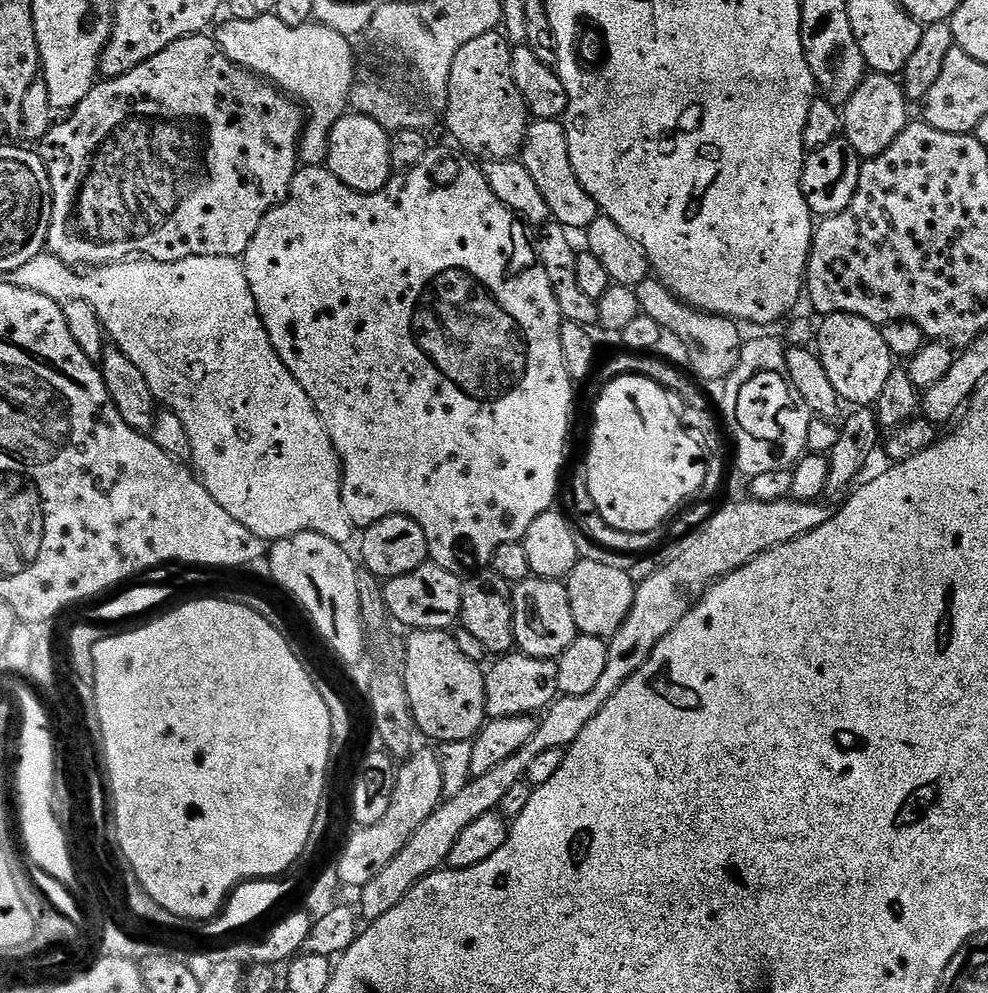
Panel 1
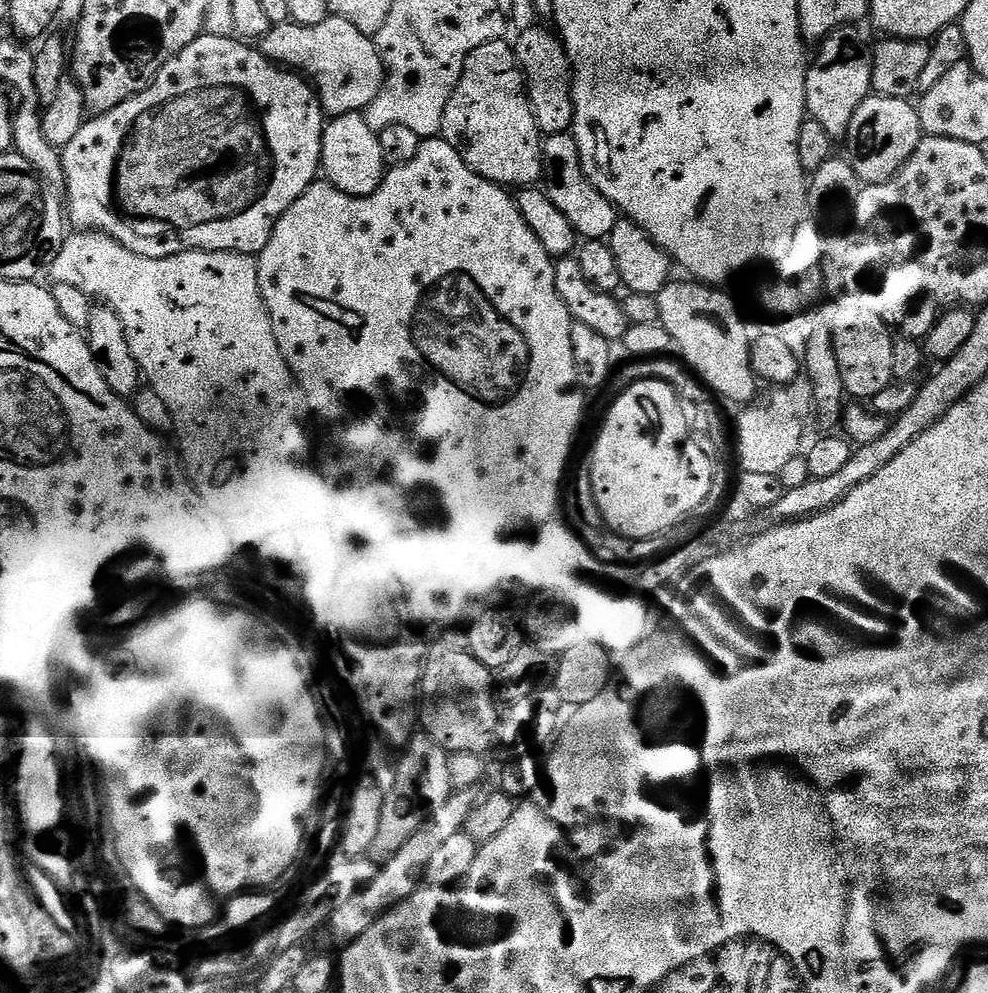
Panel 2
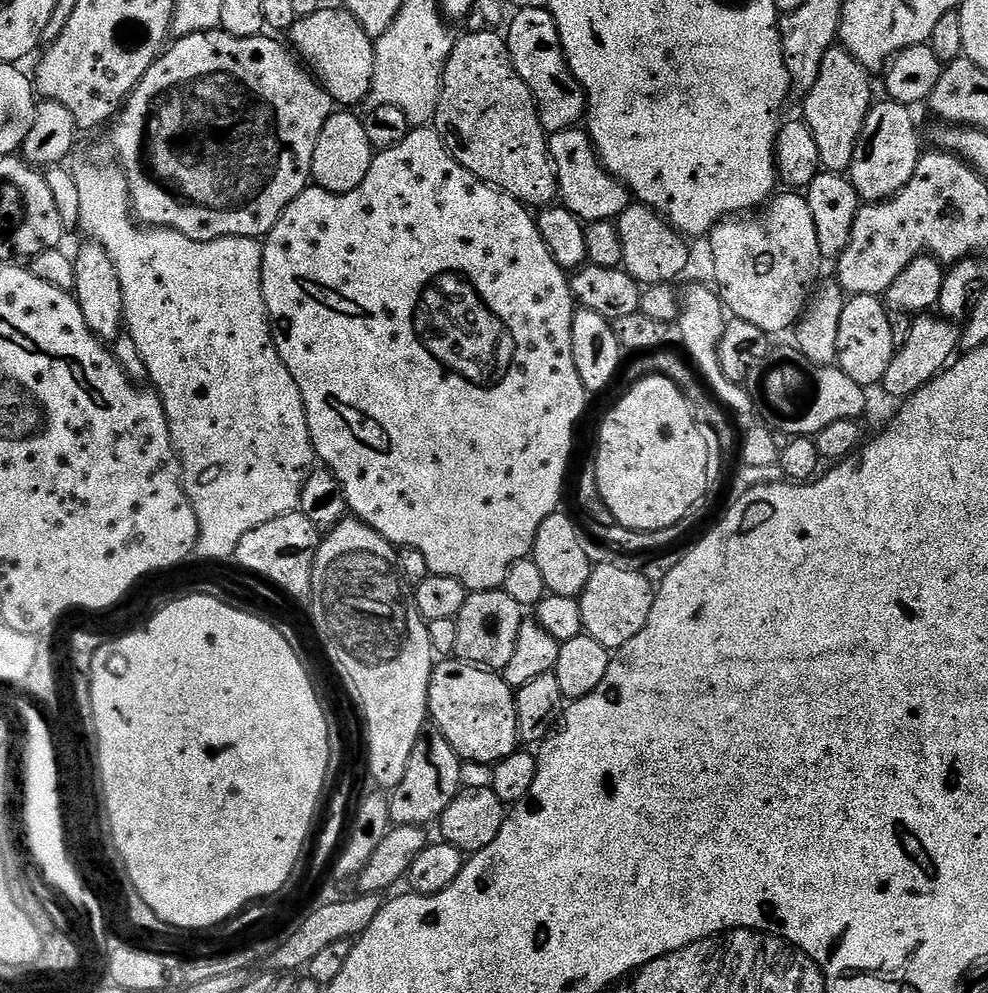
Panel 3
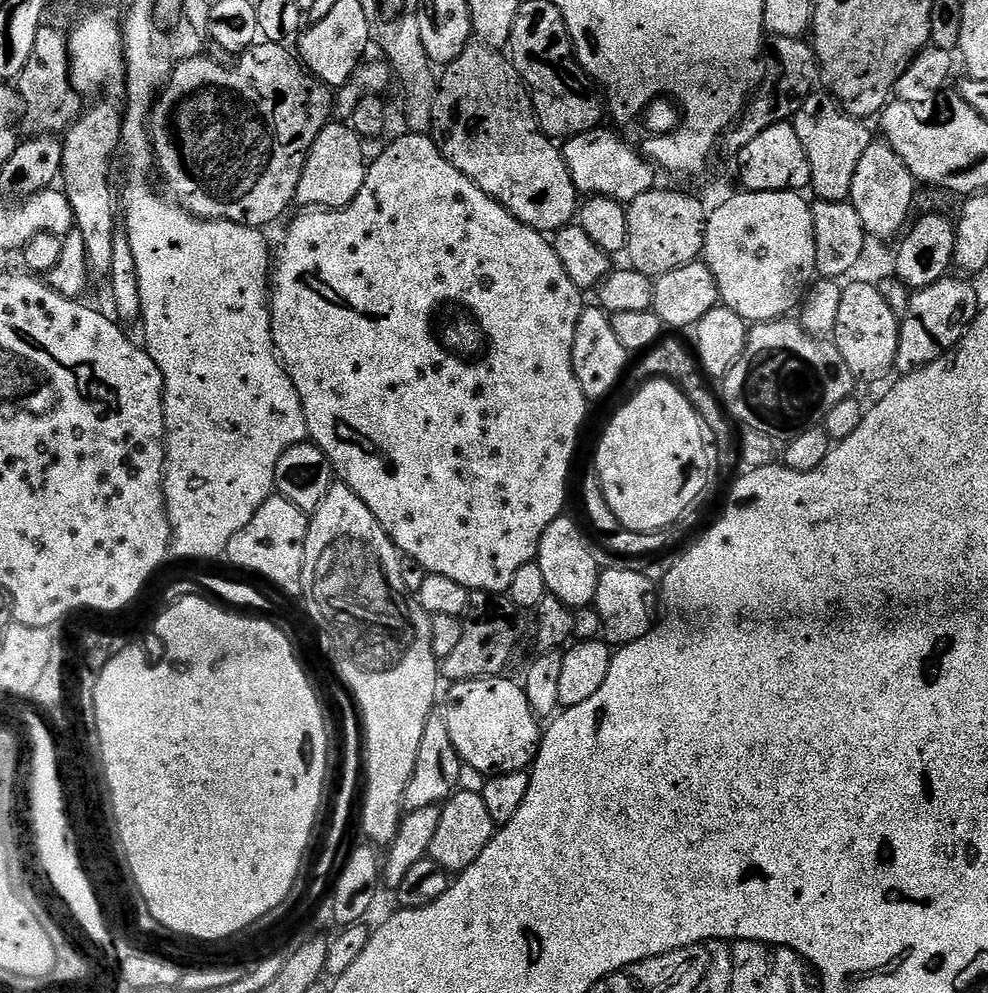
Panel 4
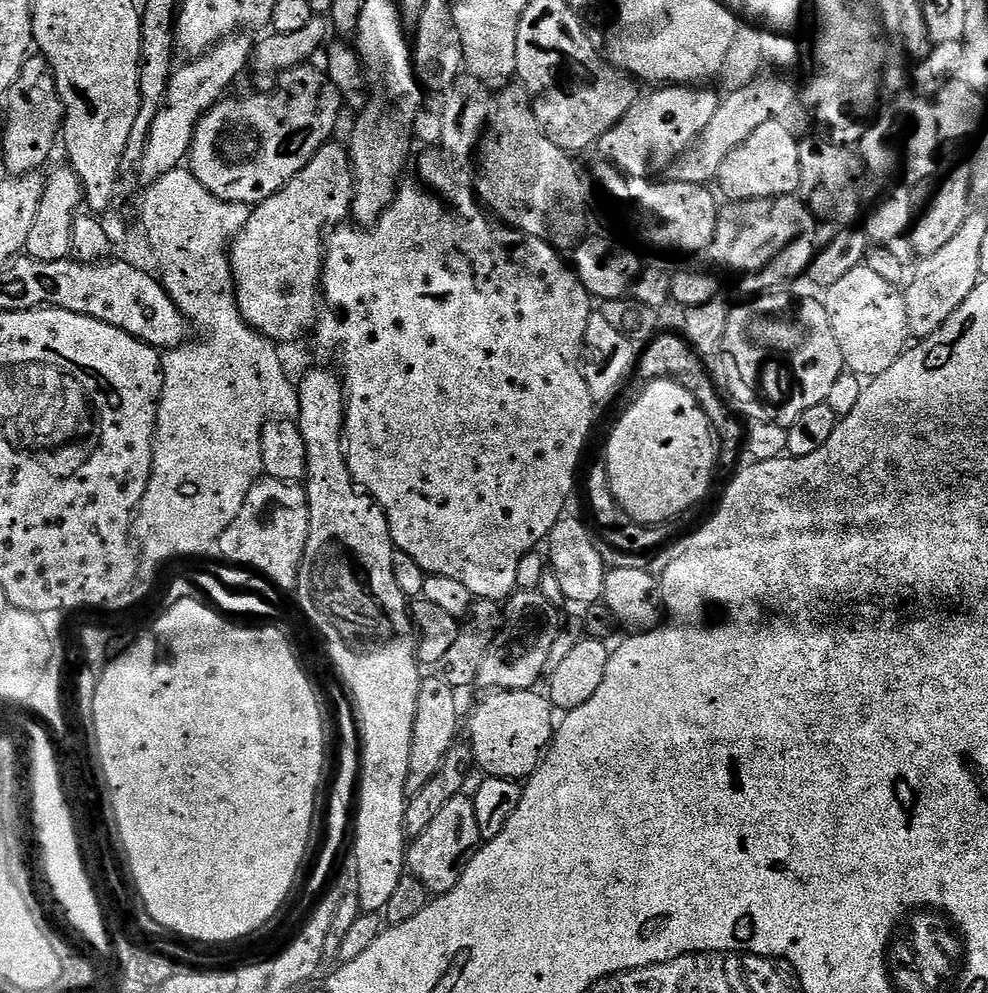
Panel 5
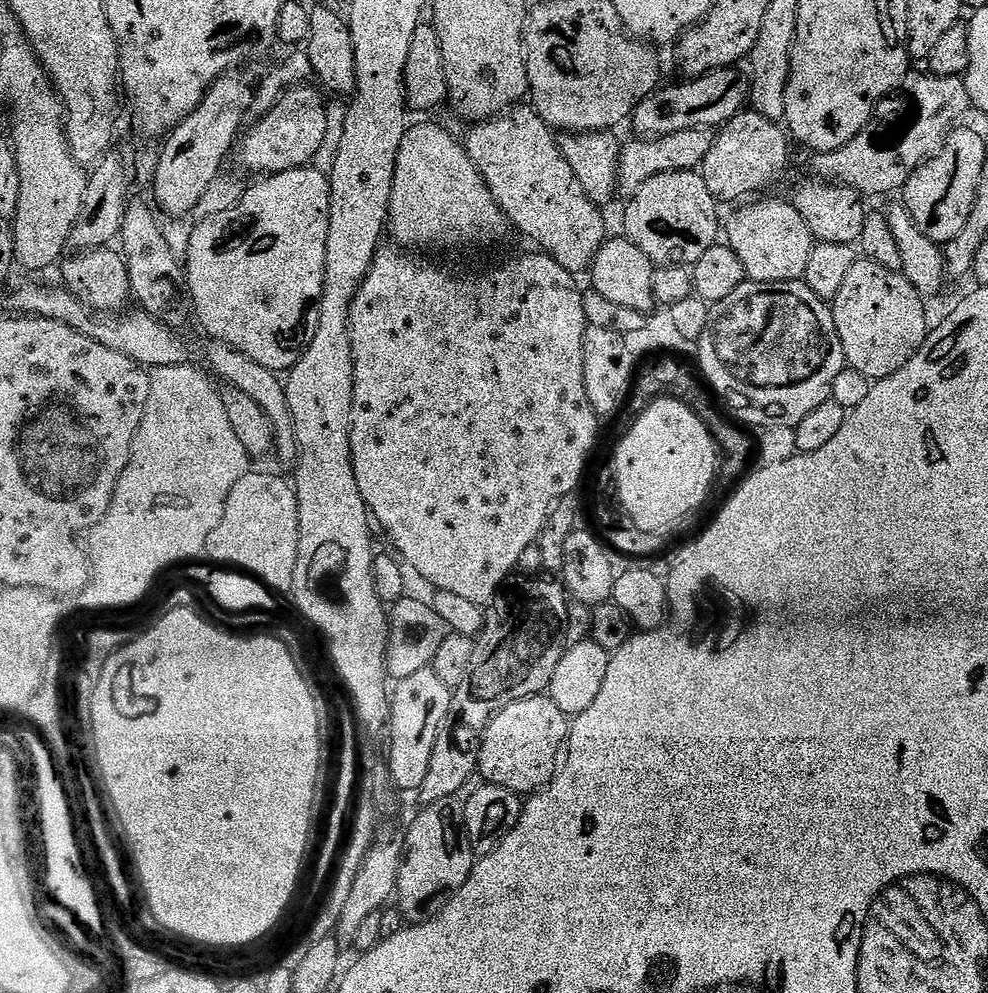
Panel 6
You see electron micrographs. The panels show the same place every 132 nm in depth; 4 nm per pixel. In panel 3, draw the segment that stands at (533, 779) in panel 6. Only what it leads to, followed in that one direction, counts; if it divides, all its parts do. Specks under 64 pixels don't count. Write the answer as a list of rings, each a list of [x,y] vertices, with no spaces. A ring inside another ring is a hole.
[[[444,658],[433,667],[428,691],[428,714],[434,727],[442,733],[446,742],[450,742],[450,746],[454,746],[457,756],[464,762],[495,766],[501,760],[514,755],[521,743],[515,691],[504,681],[499,671],[479,668],[465,660]]]

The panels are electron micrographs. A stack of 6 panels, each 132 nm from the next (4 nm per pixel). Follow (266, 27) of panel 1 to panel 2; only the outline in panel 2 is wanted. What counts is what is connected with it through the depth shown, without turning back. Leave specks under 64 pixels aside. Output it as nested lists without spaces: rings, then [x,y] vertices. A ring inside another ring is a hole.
[[[329,14],[322,22],[314,25],[289,22],[269,27],[268,33],[259,41],[258,47],[269,60],[303,73],[318,89],[320,103],[324,105],[325,113],[329,117],[341,116],[347,112],[363,113],[383,88],[385,71],[373,37],[367,36],[358,30],[353,22],[338,15]]]

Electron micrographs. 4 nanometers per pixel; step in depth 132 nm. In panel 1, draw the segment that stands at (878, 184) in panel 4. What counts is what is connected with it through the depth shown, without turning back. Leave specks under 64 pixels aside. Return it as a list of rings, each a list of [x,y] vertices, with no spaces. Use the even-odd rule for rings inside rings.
[[[879,74],[865,75],[858,90],[854,90],[842,108],[842,136],[847,147],[860,158],[882,154],[882,150],[886,150],[890,142],[894,142],[894,138],[898,138],[898,134],[902,134],[902,130],[909,124],[908,107],[910,101],[899,79]]]

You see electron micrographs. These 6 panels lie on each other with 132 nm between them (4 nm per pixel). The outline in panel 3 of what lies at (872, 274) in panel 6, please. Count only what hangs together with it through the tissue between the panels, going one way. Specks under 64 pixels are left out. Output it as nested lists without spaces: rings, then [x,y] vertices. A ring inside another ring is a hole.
[[[852,296],[846,300],[842,318],[839,319],[835,363],[866,390],[871,389],[871,384],[876,386],[881,383],[898,349],[894,333],[890,330],[888,314],[889,310],[881,297]]]

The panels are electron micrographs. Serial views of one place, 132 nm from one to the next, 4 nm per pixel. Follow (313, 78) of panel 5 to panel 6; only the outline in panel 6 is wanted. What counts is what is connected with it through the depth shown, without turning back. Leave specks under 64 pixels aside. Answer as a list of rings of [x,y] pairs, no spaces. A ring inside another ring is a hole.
[[[297,86],[289,88],[276,104],[264,116],[255,121],[256,126],[243,137],[244,145],[240,148],[240,164],[248,172],[259,174],[275,174],[311,165],[315,161],[318,150],[322,146],[322,138],[326,138],[328,129],[328,104],[319,87]]]

